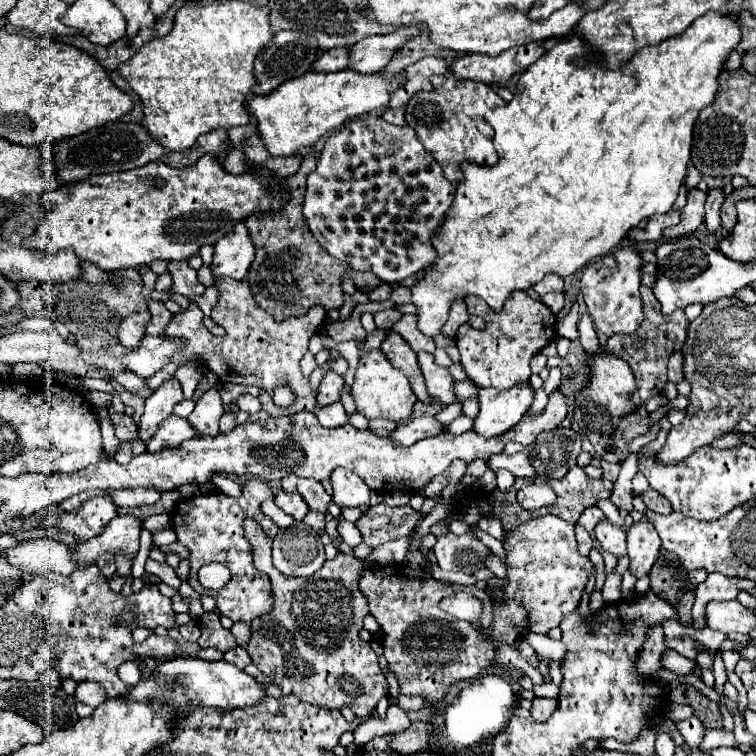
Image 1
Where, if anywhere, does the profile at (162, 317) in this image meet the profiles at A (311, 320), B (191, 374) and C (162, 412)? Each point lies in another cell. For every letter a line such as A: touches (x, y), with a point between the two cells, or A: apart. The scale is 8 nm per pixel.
A: touches (167, 325)
B: apart
C: apart

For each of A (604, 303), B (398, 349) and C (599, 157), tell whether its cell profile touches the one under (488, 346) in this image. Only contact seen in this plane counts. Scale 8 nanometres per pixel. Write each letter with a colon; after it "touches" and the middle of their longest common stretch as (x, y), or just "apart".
A: apart
B: apart
C: touches (489, 305)

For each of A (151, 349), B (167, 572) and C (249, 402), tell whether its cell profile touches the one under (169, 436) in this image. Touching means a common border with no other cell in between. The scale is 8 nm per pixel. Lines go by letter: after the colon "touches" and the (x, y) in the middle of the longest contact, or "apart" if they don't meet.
A: apart
B: apart
C: apart

